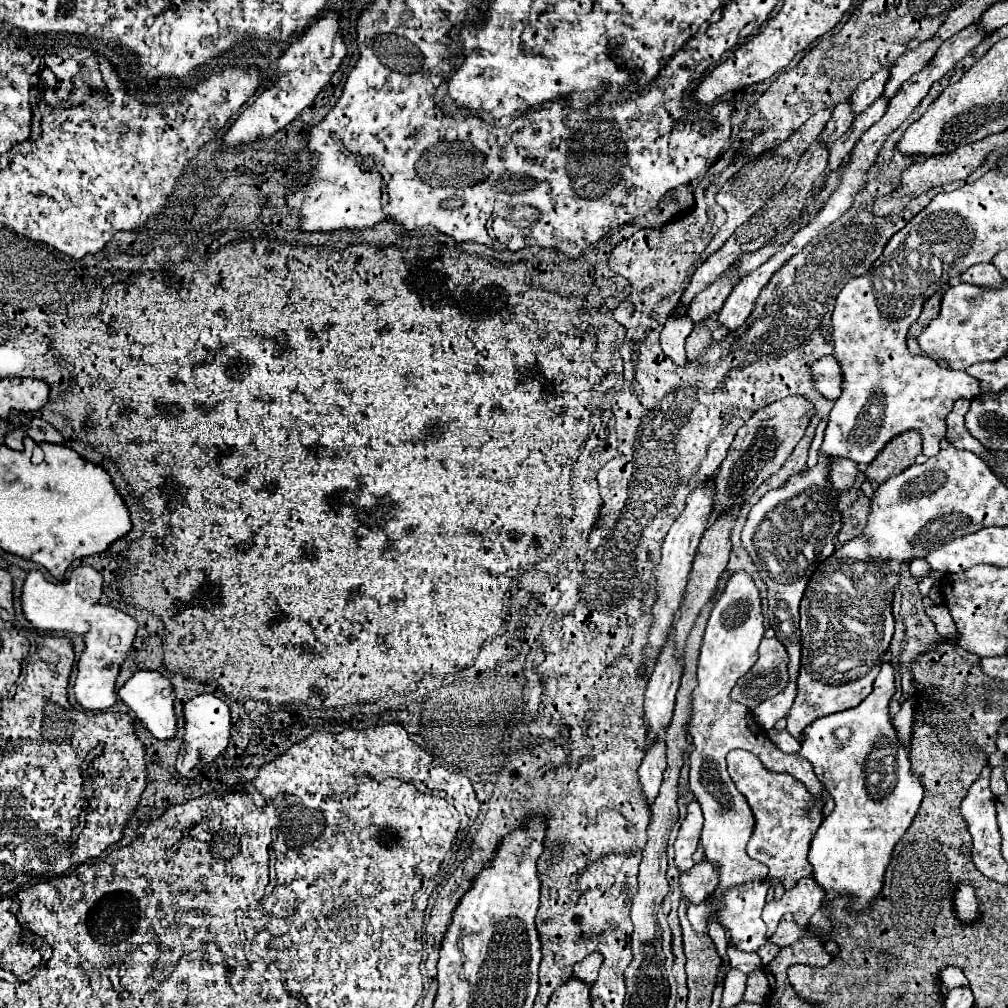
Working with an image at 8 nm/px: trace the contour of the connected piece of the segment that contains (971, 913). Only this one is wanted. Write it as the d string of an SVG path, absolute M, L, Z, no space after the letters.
M968 883L958 885L956 895L954 895L954 907L956 907L958 917L964 923L972 923L972 919L978 919L980 911L978 911L978 901L976 901L972 885L968 885Z

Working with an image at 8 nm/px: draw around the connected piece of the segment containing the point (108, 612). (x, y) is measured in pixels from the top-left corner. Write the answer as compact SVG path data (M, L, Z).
M98 603L92 605L88 613L88 625L90 629L84 633L84 651L78 659L74 695L76 695L76 701L82 705L82 709L104 711L118 701L118 695L114 693L114 683L116 683L122 661L132 649L132 639L138 625L130 615L108 605L98 605Z

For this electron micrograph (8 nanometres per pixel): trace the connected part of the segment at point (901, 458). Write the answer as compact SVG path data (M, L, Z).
M904 431L904 435L898 435L896 439L888 441L888 447L876 455L876 459L866 467L866 477L880 485L884 479L902 473L910 465L914 465L916 455L922 453L922 439L920 431Z

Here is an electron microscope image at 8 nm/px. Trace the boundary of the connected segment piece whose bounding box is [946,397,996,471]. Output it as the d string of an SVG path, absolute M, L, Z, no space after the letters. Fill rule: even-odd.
M958 399L954 403L954 409L950 411L950 415L946 417L946 423L948 423L948 431L946 431L946 437L948 441L954 445L954 447L960 447L960 449L970 449L972 453L976 453L980 459L986 461L986 465L996 471L996 463L992 463L992 455L988 455L988 449L984 445L980 445L972 435L968 435L966 427L964 427L964 415L970 407L970 399Z

